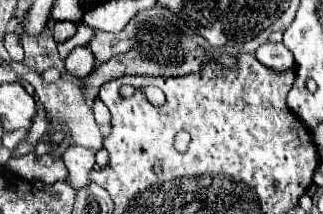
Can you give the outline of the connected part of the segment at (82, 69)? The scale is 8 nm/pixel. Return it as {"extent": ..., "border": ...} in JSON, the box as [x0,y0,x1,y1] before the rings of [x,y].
{"extent":[64,46,94,78],"border":[[[78,46],[74,48],[68,58],[64,60],[66,70],[76,76],[76,78],[86,78],[92,70],[94,70],[94,54],[90,50],[90,46]]]}

